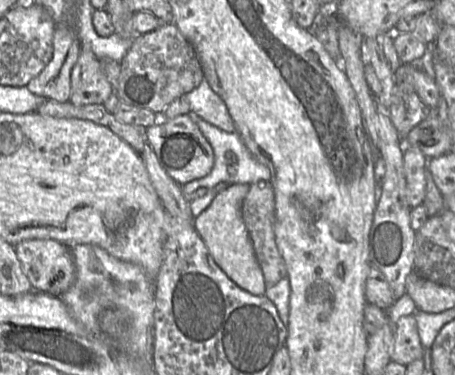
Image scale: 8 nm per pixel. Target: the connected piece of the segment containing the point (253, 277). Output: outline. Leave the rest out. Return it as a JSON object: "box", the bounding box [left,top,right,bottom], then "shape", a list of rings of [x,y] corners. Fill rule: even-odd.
{"box":[193,183,264,295],"shape":[[[237,183],[219,191],[209,206],[194,218],[193,226],[217,265],[236,285],[253,295],[264,295],[264,276],[242,217],[242,204],[249,188],[248,183]]]}

